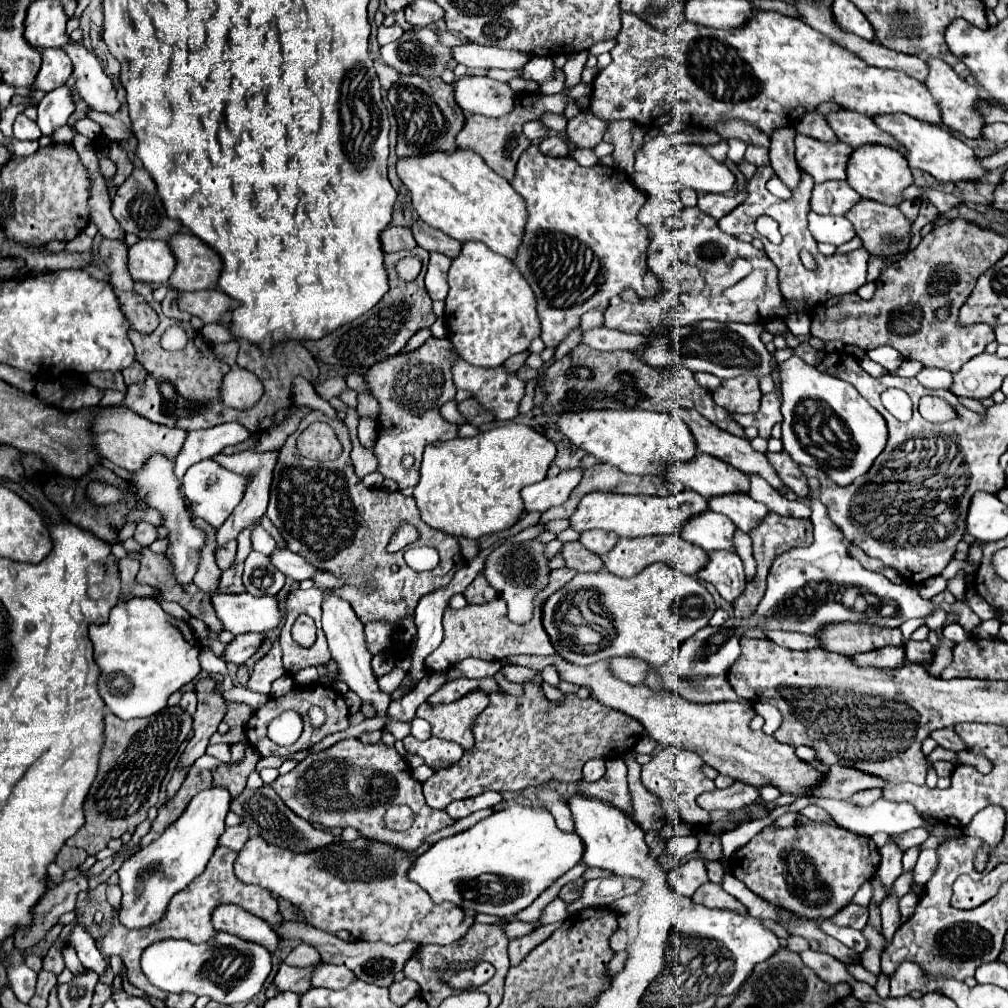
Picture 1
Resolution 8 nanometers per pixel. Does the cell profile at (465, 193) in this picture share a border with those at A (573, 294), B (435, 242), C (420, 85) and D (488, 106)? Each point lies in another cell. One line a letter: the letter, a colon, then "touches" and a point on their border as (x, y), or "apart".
A: touches (526, 215)
B: touches (440, 229)
C: touches (428, 152)
D: apart

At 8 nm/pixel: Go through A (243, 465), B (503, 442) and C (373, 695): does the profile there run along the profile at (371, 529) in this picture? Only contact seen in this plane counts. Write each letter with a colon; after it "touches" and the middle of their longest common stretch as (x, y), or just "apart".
A: touches (271, 481)
B: touches (428, 524)
C: touches (350, 605)

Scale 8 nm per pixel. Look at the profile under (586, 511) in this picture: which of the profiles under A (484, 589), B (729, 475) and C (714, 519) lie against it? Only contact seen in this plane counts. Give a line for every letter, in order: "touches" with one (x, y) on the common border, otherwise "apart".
A: apart
B: touches (697, 492)
C: touches (690, 517)

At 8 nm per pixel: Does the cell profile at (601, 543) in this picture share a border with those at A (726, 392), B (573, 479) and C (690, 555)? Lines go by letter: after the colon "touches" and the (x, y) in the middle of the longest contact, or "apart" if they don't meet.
A: apart
B: apart
C: touches (610, 549)

